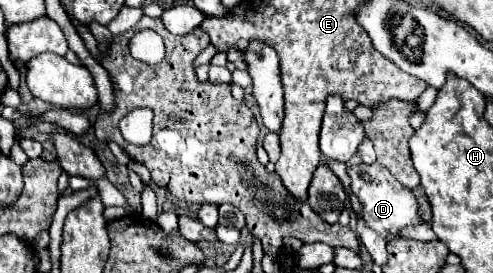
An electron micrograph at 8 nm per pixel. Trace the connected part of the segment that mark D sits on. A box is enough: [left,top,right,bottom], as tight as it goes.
[348,164,424,242]

